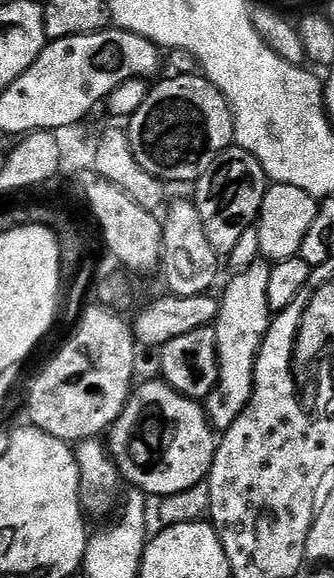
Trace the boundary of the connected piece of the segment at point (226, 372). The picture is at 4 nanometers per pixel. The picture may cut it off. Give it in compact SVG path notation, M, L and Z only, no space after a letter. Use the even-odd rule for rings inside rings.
M261 258L246 270L236 272L233 280L224 288L224 296L219 297L220 309L216 315L215 329L218 338L218 382L208 399L203 401L208 421L217 433L222 434L246 410L254 388L254 366L258 350L266 338L268 328L272 325L273 310L268 301L270 274L273 265Z

